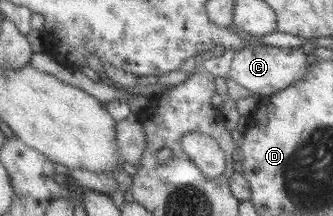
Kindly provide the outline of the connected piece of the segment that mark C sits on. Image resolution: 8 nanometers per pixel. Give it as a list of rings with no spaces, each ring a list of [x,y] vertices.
[[[264,44],[239,47],[235,49],[228,76],[240,87],[244,86],[244,89],[250,90],[251,95],[258,93],[260,97],[268,97],[304,79],[310,65],[308,56],[301,47],[281,48]]]

